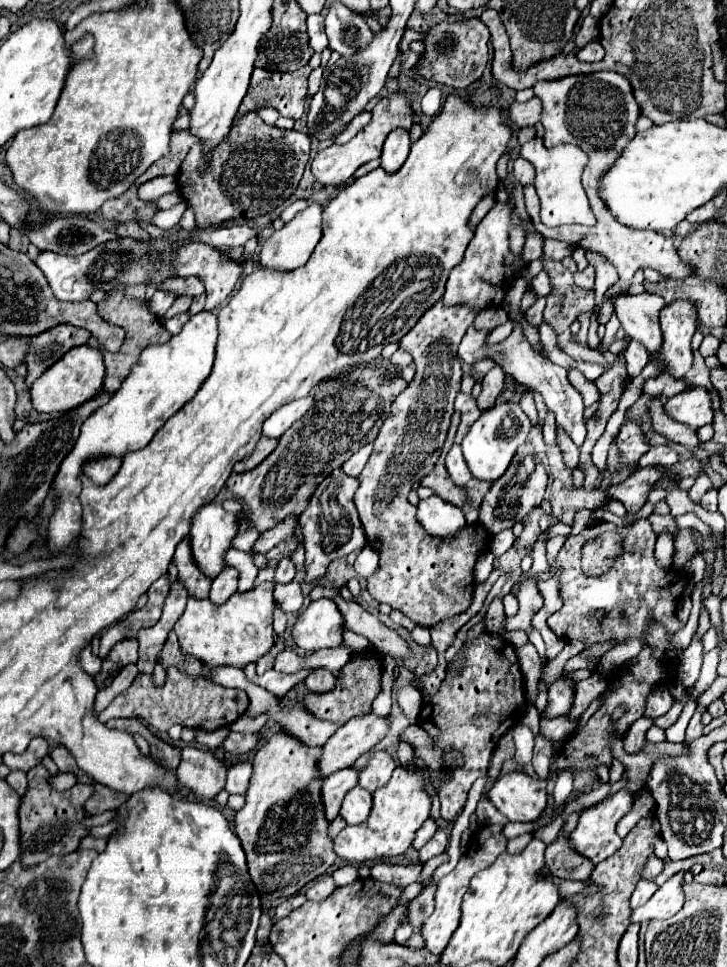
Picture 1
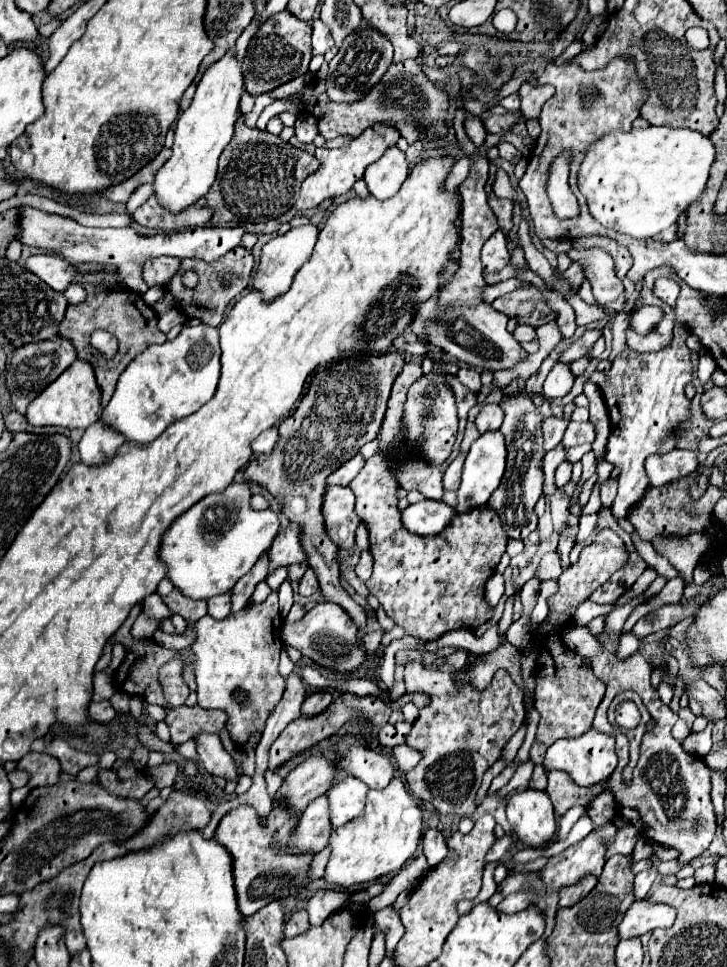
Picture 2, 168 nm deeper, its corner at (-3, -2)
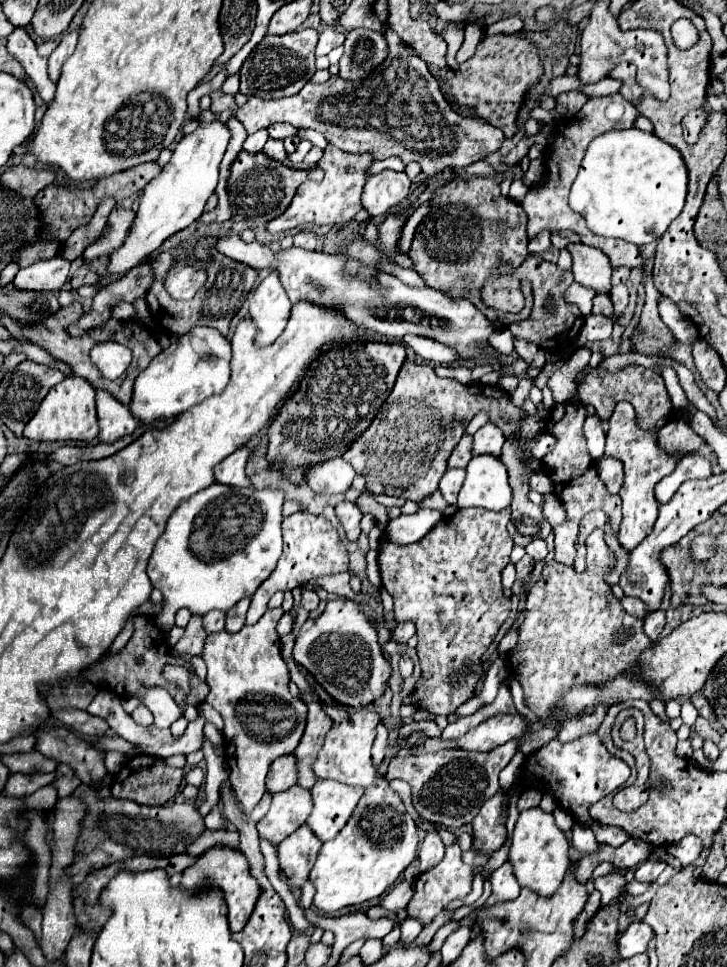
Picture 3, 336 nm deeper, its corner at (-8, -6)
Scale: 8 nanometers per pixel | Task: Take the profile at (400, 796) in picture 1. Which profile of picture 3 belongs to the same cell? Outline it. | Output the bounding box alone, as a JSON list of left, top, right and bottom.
[310,777,420,913]

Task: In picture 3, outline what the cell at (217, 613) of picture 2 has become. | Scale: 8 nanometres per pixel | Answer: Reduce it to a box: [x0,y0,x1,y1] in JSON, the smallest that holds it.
[204,611,226,633]

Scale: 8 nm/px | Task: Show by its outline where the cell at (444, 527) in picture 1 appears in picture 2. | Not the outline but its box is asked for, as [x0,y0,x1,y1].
[401,501,455,535]

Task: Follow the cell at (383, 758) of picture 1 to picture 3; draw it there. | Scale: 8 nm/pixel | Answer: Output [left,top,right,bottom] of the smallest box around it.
[314,709,380,787]

